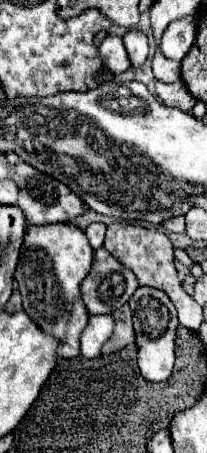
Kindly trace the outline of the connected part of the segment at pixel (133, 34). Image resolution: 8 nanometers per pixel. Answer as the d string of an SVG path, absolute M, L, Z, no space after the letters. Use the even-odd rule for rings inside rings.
M130 29L122 39L128 49L132 67L140 67L148 57L148 37L140 29Z

